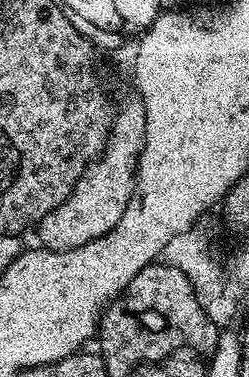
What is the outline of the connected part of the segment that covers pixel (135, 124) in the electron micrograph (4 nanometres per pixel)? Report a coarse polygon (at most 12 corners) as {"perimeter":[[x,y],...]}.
{"perimeter":[[130,94],[105,149],[35,228],[46,251],[103,237],[135,197],[145,106]]}

